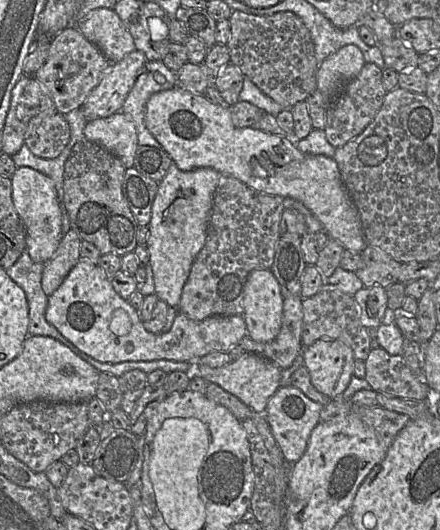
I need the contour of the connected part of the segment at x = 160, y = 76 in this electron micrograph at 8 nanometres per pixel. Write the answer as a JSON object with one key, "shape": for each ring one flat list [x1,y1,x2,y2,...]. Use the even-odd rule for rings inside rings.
{"shape":[[162,60,147,61,139,70,121,111,132,119,140,146,162,148,146,128,146,104,154,93,177,86,176,72,169,69]]}

